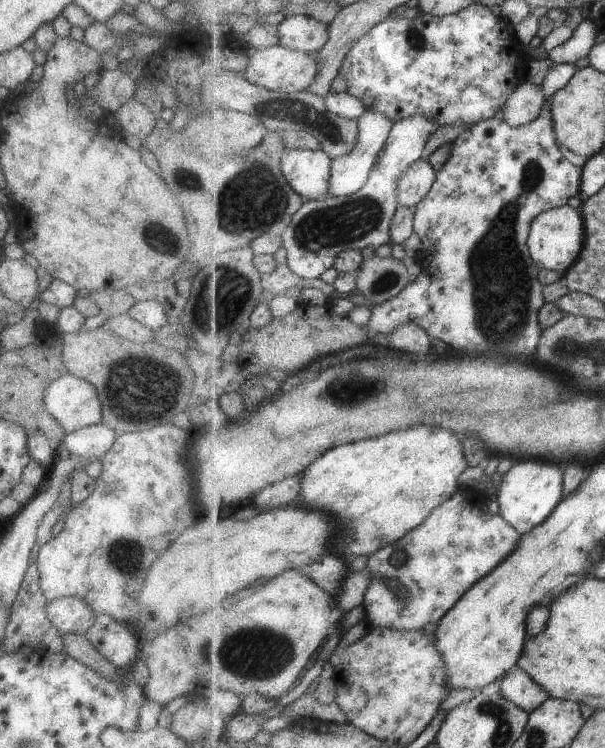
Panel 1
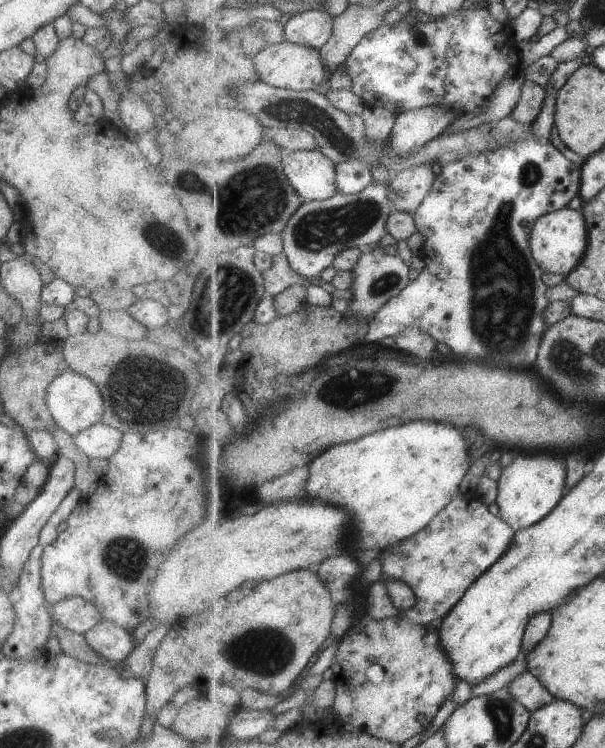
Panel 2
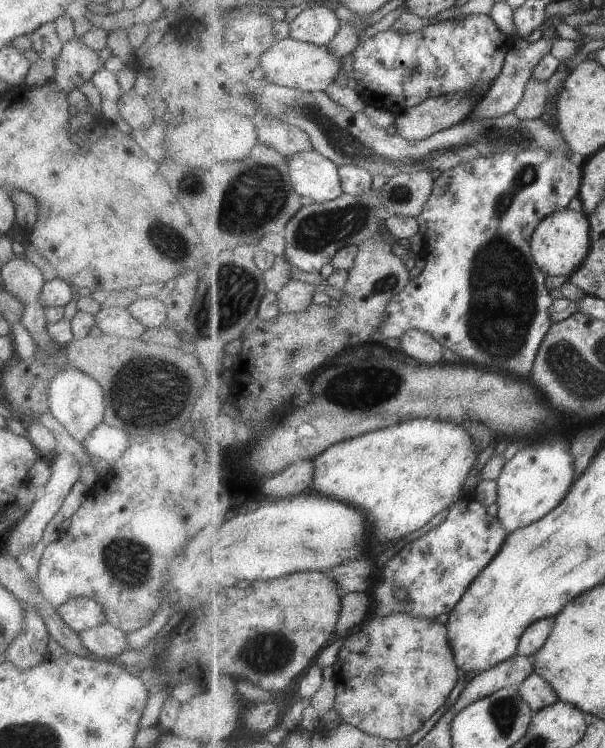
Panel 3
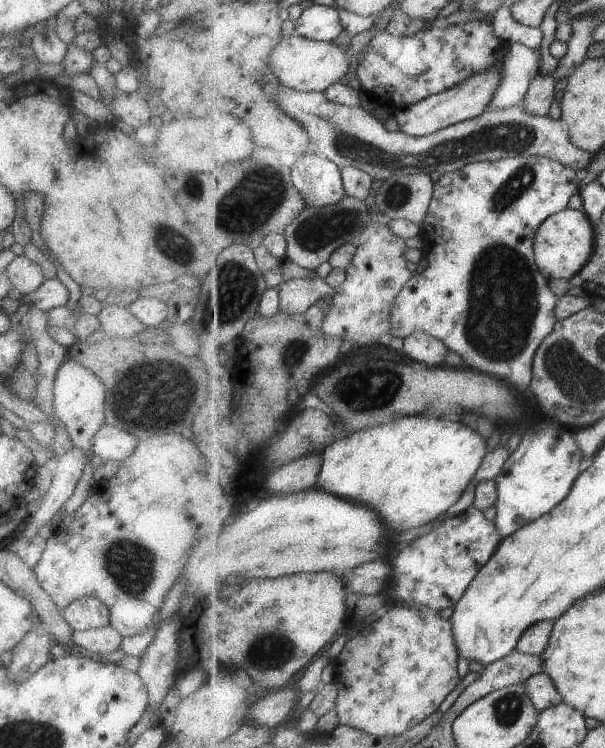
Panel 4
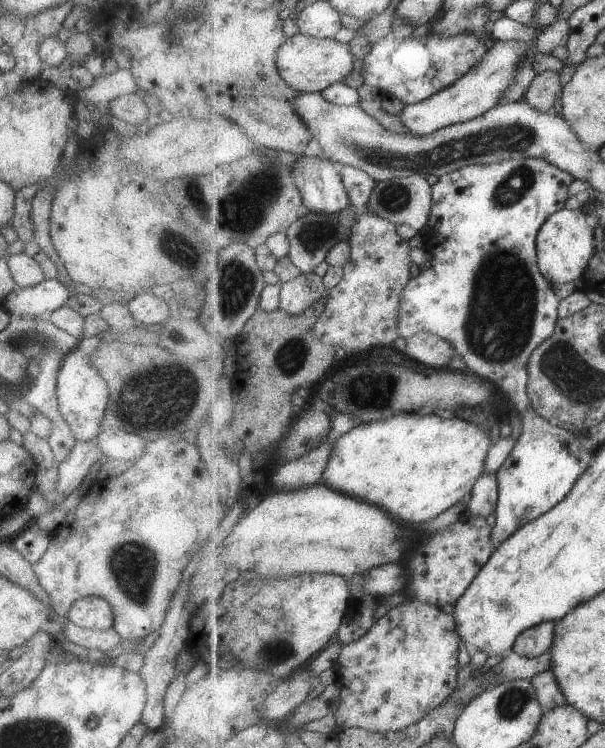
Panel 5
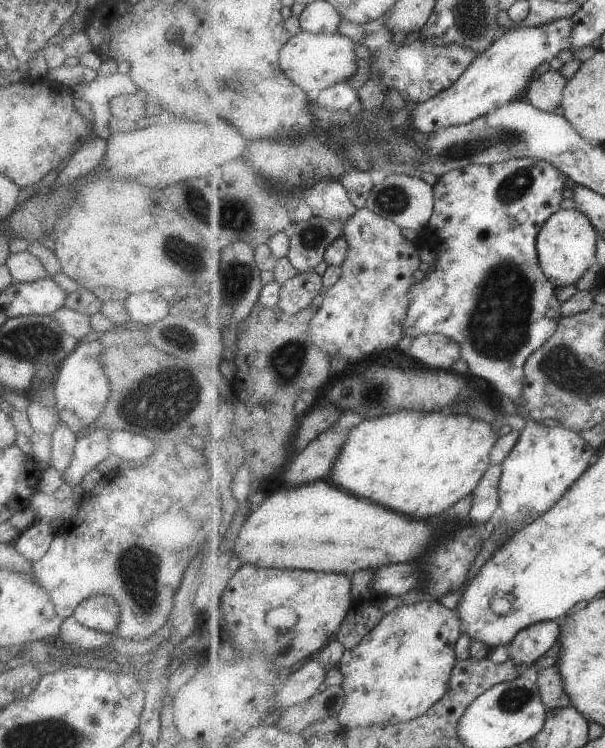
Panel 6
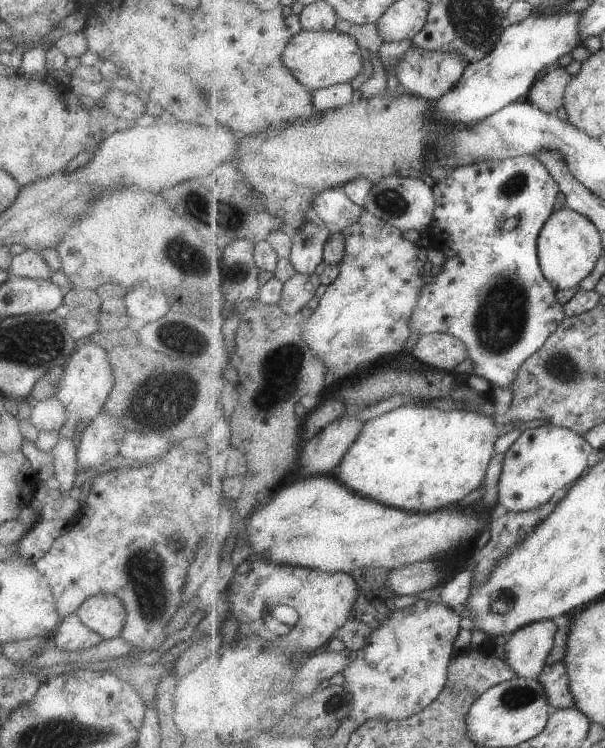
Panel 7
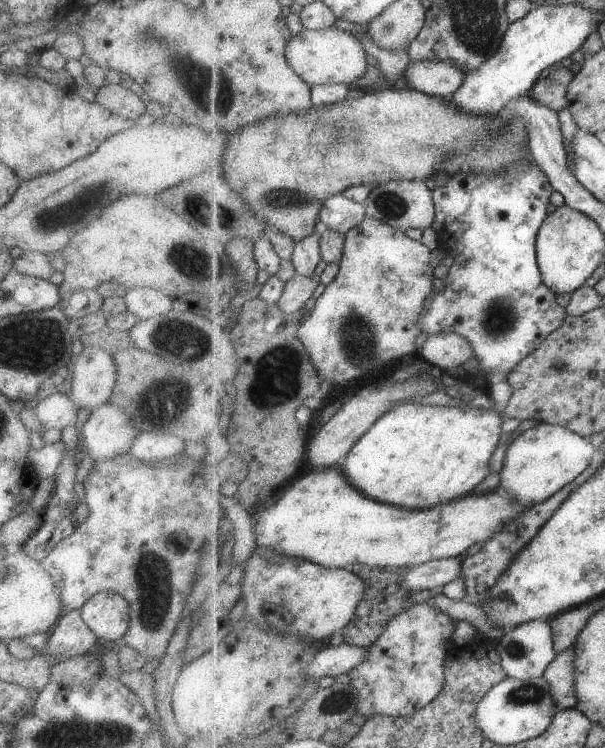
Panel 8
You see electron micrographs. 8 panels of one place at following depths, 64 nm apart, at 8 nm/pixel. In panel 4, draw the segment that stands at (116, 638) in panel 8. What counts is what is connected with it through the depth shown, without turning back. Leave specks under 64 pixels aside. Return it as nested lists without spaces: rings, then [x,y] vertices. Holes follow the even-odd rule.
[[[76,598],[60,610],[60,615],[74,631],[98,629],[109,625],[109,610],[95,598]]]

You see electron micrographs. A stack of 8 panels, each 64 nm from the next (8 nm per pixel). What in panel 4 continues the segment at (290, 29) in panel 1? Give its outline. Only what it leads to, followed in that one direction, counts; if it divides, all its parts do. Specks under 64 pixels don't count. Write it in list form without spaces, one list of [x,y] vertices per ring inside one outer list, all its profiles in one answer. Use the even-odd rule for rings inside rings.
[[[313,4],[295,22],[294,36],[311,40],[334,42],[344,31],[337,6]]]

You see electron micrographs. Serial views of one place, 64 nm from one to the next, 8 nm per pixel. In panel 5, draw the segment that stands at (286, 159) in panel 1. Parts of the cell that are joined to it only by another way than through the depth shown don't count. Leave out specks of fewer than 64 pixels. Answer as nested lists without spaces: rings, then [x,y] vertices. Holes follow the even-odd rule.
[[[306,156],[295,164],[292,177],[309,210],[339,214],[351,206],[340,171],[341,167],[335,161],[315,156]]]

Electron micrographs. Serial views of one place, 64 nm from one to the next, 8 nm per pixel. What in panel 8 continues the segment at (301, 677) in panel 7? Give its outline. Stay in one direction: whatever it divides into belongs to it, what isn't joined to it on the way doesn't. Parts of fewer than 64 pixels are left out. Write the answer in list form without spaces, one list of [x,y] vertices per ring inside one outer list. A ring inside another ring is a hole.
[[[342,642],[337,646],[327,646],[317,654],[309,666],[309,678],[319,680],[325,676],[339,676],[357,668],[369,654],[369,648],[361,648]]]

